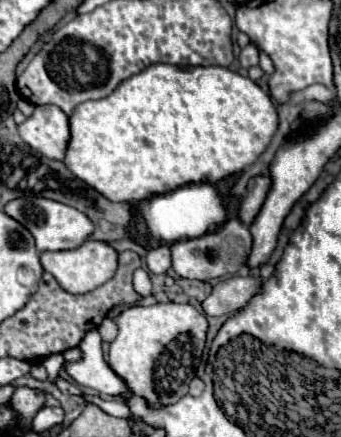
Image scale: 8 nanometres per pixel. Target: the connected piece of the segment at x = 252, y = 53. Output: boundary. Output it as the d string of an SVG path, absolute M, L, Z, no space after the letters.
M252 43L242 49L242 53L240 53L240 65L244 69L248 69L252 65L258 65L258 49Z

